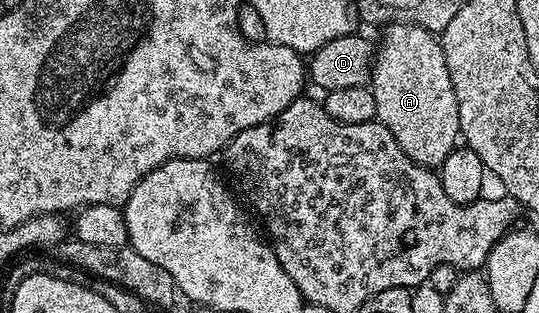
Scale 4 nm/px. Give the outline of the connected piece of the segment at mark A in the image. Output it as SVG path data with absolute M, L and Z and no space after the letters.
M389 24L383 30L384 38L375 50L372 63L370 88L376 104L376 117L394 135L398 147L418 165L438 167L461 140L458 119L458 99L454 83L450 83L450 67L446 67L446 55L439 40L428 30L415 24Z

